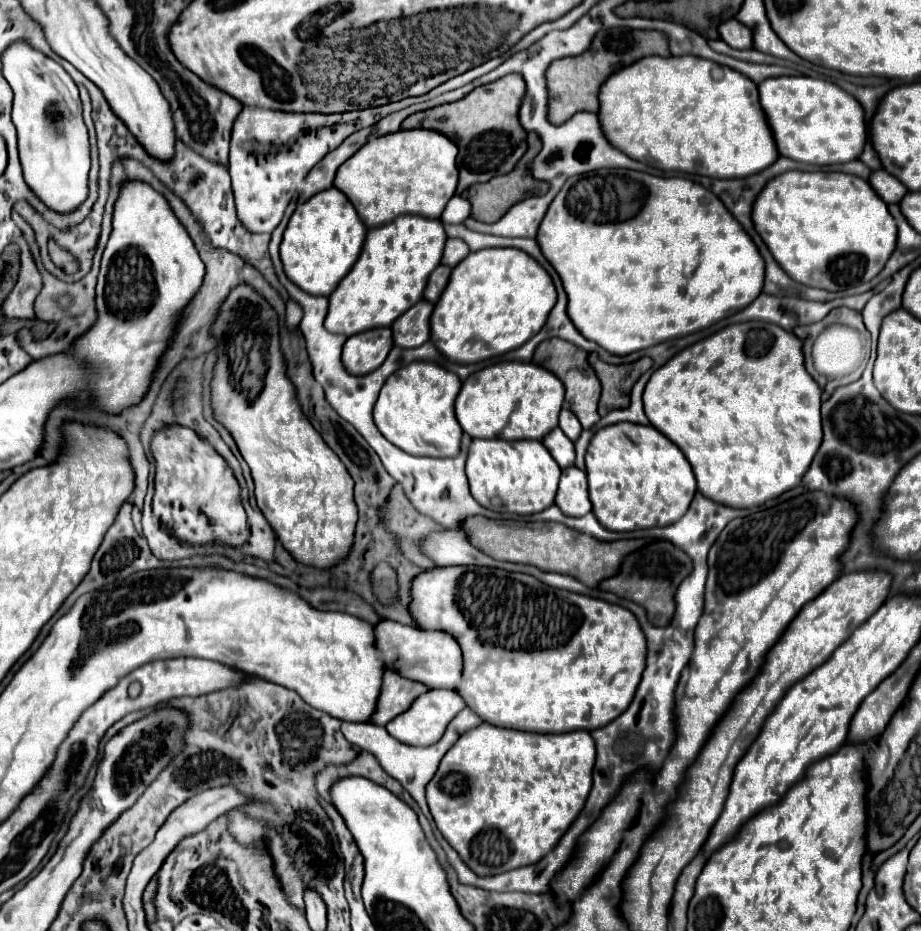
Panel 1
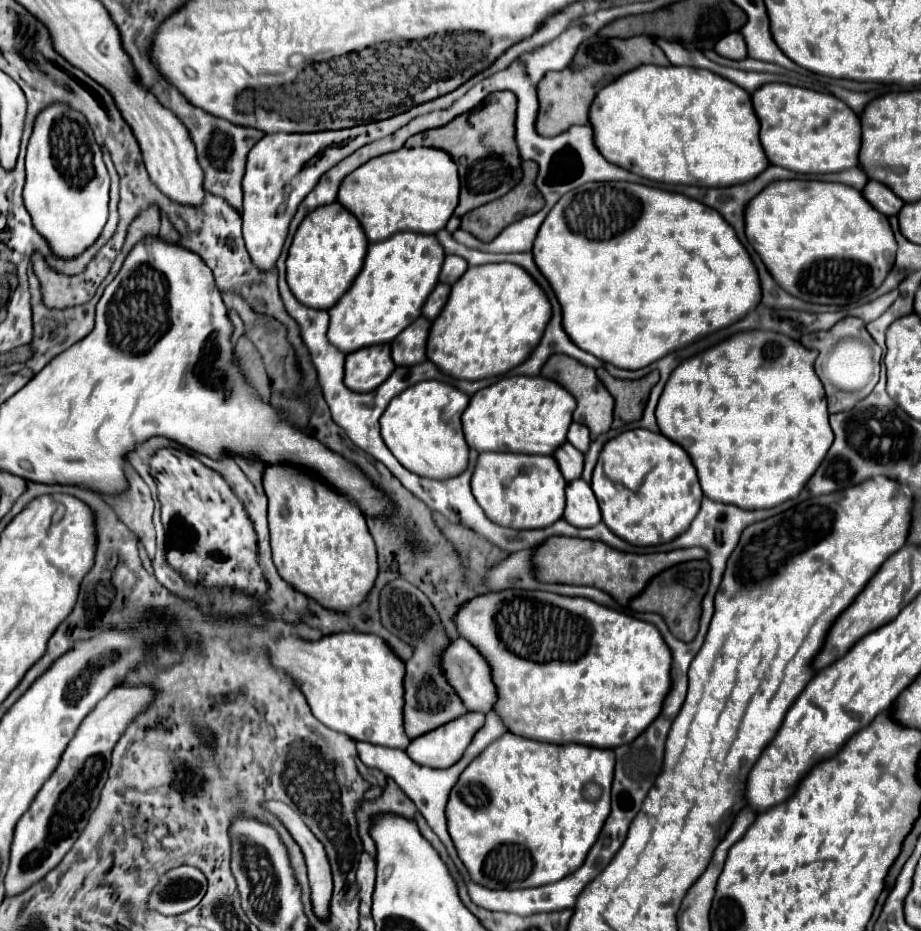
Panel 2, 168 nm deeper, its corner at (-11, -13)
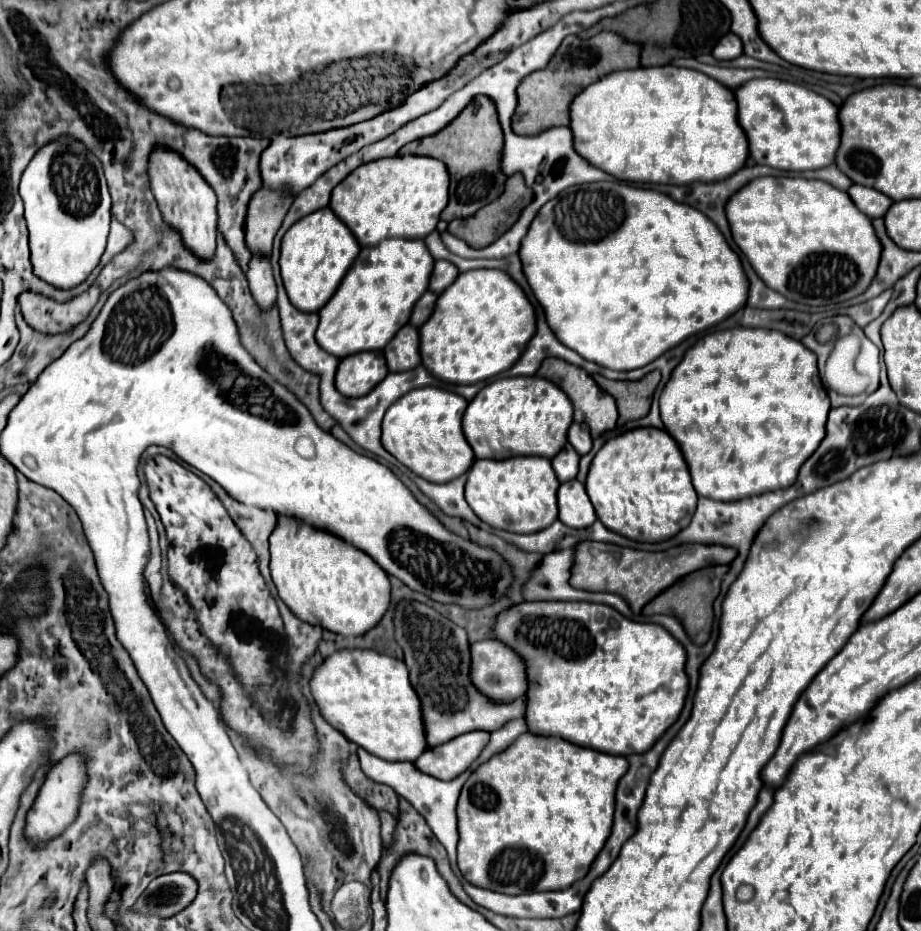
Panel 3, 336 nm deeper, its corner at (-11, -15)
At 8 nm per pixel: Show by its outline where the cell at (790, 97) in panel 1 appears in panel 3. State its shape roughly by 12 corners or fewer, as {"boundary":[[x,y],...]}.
{"boundary":[[781,79],[737,87],[757,165],[835,163],[837,107]]}

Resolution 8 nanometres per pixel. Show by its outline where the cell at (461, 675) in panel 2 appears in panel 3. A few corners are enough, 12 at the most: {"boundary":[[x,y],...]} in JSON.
{"boundary":[[499,639],[471,645],[471,677],[497,703],[527,693],[525,661]]}

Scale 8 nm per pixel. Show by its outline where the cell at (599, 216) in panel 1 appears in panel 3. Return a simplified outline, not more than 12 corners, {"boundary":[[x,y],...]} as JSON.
{"boundary":[[567,187],[523,237],[565,347],[645,367],[747,303],[701,211]]}

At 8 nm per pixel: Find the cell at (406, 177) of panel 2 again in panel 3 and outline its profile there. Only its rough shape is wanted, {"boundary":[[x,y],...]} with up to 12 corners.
{"boundary":[[433,157],[357,167],[329,209],[361,247],[425,239],[447,205]]}

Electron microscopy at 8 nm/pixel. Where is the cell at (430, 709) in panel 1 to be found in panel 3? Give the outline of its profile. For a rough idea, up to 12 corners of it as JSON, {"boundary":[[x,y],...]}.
{"boundary":[[489,733],[427,749],[417,769],[451,781],[479,757]]}

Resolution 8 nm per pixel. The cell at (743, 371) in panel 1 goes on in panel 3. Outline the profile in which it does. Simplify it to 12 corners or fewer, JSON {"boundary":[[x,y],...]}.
{"boundary":[[715,331],[659,403],[695,491],[789,487],[823,441],[815,353]]}

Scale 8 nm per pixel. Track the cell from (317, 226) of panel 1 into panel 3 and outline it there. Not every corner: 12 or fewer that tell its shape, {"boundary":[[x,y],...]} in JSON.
{"boundary":[[329,207],[281,241],[289,301],[317,313],[361,247]]}

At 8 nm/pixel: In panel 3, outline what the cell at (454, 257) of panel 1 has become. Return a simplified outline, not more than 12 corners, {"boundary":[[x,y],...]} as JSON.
{"boundary":[[435,261],[429,289],[443,293],[457,279],[453,263]]}

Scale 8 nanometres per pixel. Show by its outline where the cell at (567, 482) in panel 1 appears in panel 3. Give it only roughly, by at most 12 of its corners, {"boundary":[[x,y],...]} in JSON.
{"boundary":[[577,479],[559,485],[559,519],[587,527],[597,519]]}

